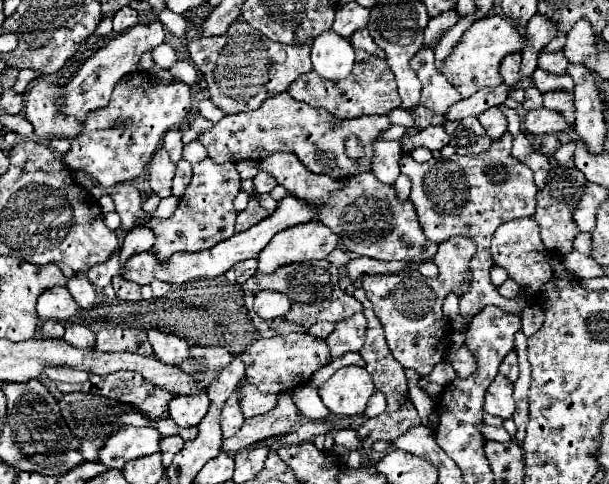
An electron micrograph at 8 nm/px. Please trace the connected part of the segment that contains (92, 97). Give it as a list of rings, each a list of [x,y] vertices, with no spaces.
[[[156,17],[142,19],[128,33],[122,33],[120,37],[108,41],[90,59],[86,59],[82,71],[78,71],[70,83],[52,85],[44,79],[36,79],[36,83],[32,81],[28,91],[24,93],[24,115],[34,125],[36,135],[42,139],[50,139],[50,137],[74,137],[76,133],[82,133],[86,113],[106,105],[110,101],[110,93],[116,81],[122,75],[138,69],[138,61],[144,51],[150,51],[162,43],[164,43],[162,23]]]

